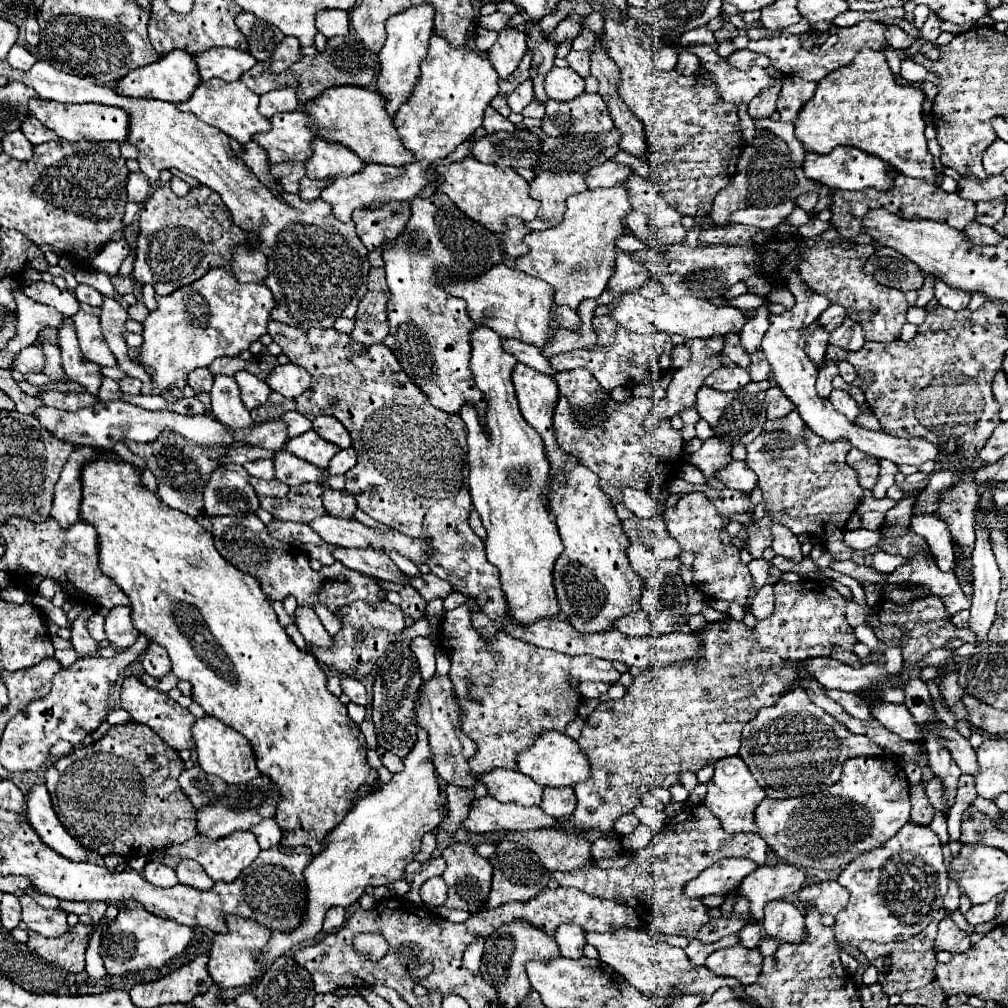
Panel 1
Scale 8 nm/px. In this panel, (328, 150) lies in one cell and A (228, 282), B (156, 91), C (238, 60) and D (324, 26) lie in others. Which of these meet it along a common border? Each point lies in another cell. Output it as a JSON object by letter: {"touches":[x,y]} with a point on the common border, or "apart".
{"A":"apart","B":"apart","C":"apart","D":"apart"}

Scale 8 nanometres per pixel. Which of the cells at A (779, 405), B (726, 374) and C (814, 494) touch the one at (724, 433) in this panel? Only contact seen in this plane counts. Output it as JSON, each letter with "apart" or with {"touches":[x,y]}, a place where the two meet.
{"A":{"touches":[765,401]},"B":{"touches":[726,391]},"C":{"touches":[758,434]}}

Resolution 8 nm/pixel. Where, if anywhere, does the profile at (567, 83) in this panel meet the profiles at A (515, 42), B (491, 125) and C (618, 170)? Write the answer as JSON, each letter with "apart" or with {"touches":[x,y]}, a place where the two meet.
{"A":"apart","B":"apart","C":"apart"}

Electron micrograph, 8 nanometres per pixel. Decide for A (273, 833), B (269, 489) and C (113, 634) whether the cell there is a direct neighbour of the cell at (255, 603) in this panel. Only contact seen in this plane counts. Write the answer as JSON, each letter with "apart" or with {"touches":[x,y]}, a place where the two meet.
{"A":{"touches":[280,829]},"B":"apart","C":{"touches":[132,622]}}

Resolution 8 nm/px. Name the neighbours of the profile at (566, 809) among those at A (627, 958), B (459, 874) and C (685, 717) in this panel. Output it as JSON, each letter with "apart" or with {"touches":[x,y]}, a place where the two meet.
{"A":"apart","B":"apart","C":{"touches":[576,802]}}

